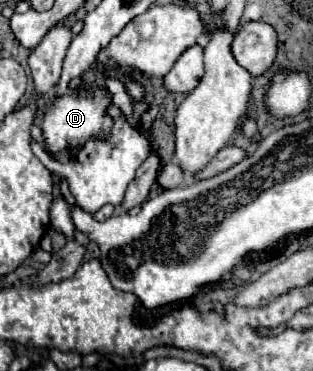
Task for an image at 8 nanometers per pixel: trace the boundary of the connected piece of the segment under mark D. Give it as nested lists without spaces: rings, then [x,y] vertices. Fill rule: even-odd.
[[[87,90],[75,92],[71,96],[59,96],[53,98],[53,104],[45,108],[45,116],[41,122],[41,130],[45,136],[45,150],[47,152],[59,152],[59,150],[79,150],[85,140],[93,136],[105,136],[111,130],[113,120],[107,116],[107,106],[111,104],[111,96],[107,92],[93,92],[93,96],[87,96]]]

